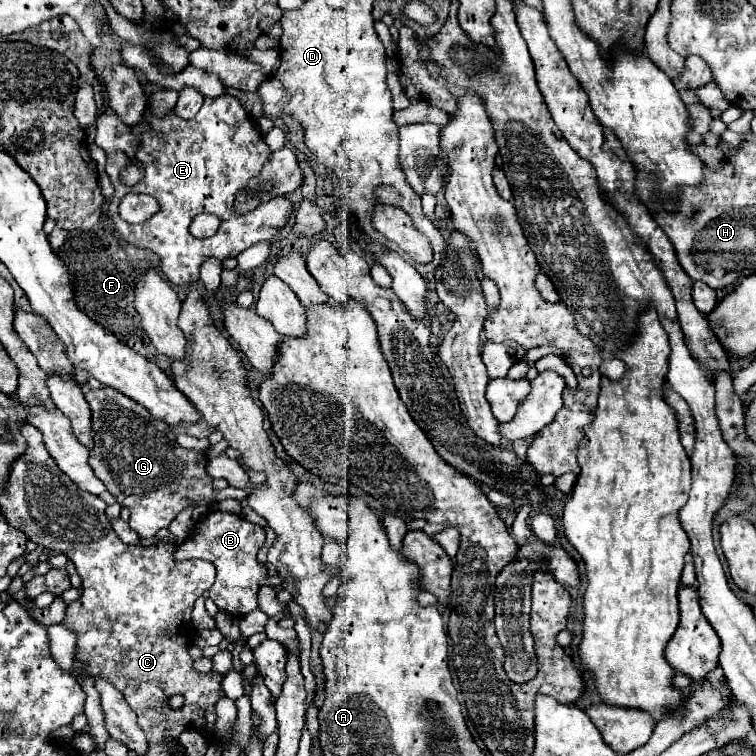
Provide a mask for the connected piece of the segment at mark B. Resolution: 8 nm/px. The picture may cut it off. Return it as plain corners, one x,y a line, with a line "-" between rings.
220,509
206,513
188,539
176,551
176,559
208,559
216,565
216,581
210,587
210,599
220,611
228,615
246,615
258,607
258,589
268,577
268,569
256,559
258,549
264,545
264,527
246,521
242,515
224,513

